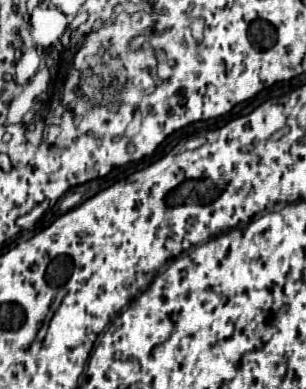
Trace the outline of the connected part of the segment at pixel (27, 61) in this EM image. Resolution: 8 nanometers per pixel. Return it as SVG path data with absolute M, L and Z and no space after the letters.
M34 49L23 50L20 60L16 64L16 83L26 84L36 73L38 64L34 64Z

